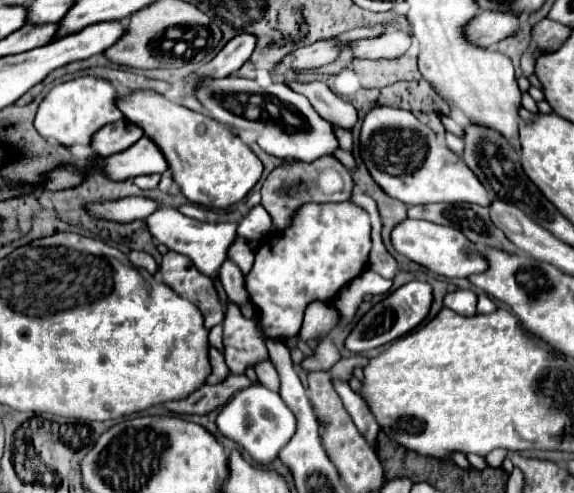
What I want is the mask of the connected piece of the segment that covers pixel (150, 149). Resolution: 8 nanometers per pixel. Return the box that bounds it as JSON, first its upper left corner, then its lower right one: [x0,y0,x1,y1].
[96,137,168,181]

